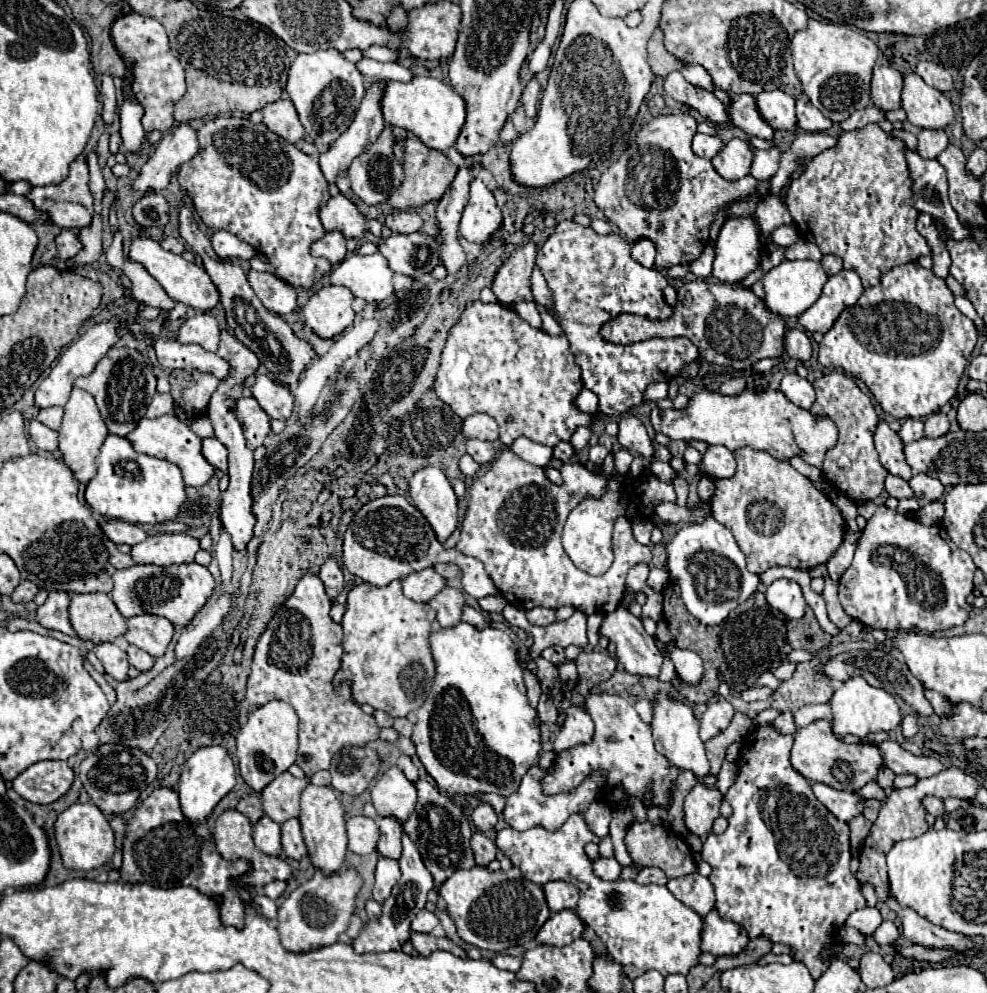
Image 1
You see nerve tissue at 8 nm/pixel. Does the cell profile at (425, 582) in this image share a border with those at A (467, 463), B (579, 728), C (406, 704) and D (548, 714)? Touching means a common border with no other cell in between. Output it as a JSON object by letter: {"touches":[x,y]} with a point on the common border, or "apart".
{"A":"apart","B":"apart","C":{"touches":[409,597]},"D":"apart"}

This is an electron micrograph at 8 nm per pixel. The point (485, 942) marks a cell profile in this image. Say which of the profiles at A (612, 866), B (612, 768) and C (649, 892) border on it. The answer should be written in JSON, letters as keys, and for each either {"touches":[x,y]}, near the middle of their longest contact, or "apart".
{"A":"apart","B":"apart","C":{"touches":[527,877]}}

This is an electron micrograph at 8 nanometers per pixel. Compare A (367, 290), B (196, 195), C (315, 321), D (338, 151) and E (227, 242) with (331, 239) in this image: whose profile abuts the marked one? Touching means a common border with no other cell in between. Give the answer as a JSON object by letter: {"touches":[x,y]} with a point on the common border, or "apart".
{"A":{"touches":[340,262]},"B":{"touches":[316,256]},"C":"apart","D":"apart","E":"apart"}

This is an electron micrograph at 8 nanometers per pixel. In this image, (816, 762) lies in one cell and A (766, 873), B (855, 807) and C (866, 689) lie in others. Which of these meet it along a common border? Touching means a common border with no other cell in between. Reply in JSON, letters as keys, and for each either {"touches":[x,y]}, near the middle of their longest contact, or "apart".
{"A":{"touches":[792,764]},"B":{"touches":[833,787]},"C":{"touches":[832,730]}}

